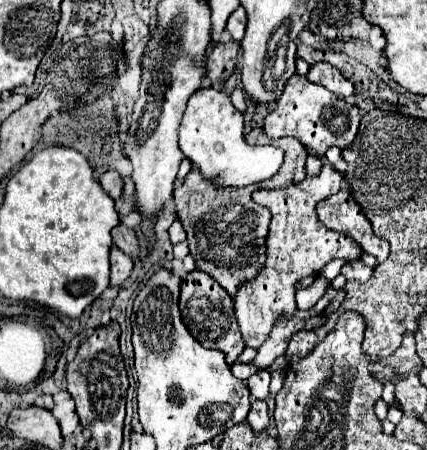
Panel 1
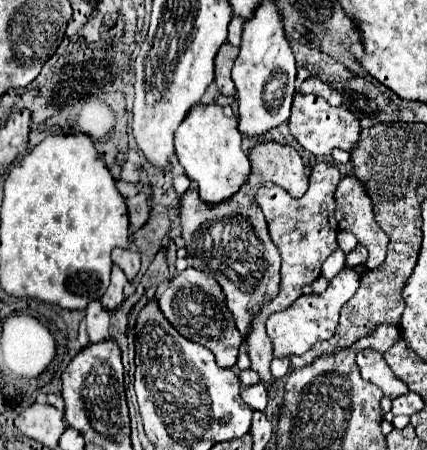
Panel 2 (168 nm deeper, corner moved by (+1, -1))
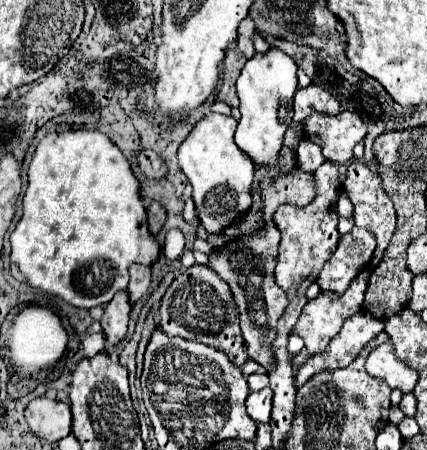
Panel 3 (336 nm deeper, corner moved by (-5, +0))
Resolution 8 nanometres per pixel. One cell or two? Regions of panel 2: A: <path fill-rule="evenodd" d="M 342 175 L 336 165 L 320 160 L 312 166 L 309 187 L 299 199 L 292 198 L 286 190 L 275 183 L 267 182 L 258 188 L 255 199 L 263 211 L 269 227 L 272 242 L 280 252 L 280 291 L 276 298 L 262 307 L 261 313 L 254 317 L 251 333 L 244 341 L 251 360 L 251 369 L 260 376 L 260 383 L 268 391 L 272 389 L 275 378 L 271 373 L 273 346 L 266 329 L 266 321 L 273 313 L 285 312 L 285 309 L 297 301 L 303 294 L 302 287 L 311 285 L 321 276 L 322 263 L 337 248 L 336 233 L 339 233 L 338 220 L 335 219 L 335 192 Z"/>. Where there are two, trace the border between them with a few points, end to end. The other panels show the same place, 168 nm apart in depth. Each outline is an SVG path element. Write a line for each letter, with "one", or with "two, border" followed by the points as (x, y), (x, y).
A: one

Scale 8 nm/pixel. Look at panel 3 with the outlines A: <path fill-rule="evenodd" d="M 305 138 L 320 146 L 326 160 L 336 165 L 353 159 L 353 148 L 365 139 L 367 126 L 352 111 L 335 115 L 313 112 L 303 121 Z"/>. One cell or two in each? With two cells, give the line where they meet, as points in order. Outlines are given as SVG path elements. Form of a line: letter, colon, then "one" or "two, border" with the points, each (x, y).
A: one

